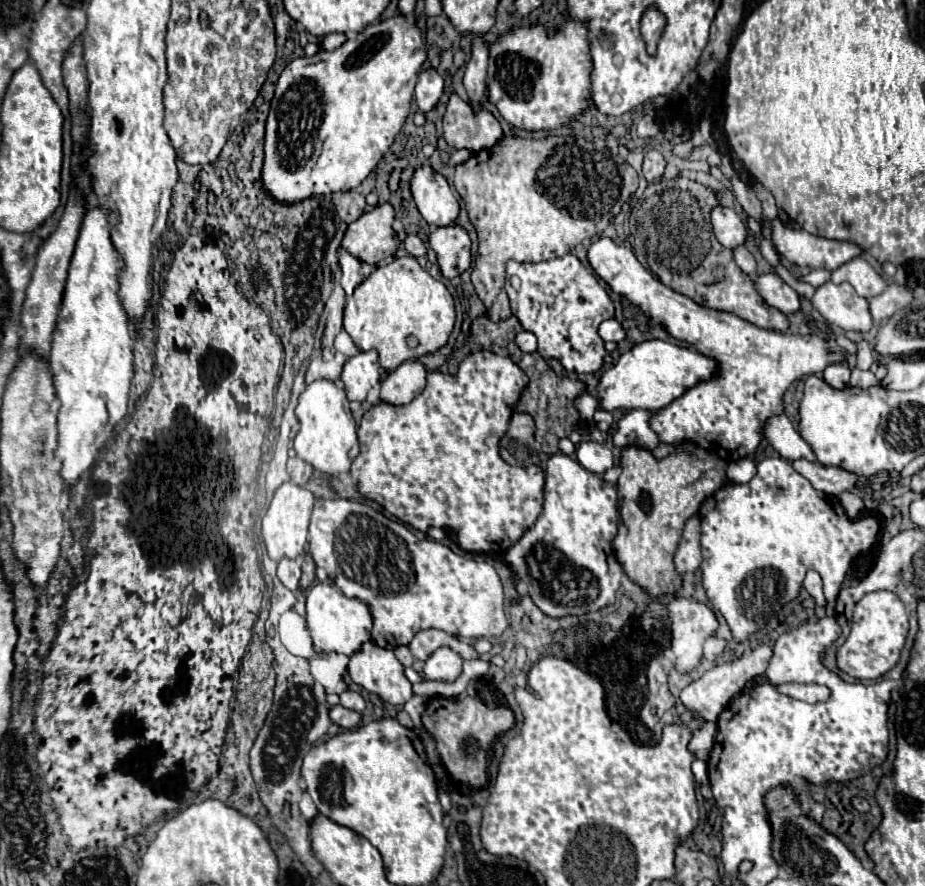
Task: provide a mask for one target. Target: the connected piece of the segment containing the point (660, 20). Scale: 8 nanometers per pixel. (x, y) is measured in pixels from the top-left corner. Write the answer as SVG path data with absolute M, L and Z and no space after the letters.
M647 8L647 12L642 16L640 32L646 43L647 53L651 56L655 55L657 49L657 40L659 34L665 26L665 18L661 12Z

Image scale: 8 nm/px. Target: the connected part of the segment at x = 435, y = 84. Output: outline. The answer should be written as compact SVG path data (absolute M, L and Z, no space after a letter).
M433 68L421 72L417 86L415 86L415 102L417 102L419 110L423 114L433 110L435 104L439 102L441 94L443 94L443 78Z

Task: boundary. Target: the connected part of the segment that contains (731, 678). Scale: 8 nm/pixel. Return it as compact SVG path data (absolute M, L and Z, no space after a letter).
M763 644L761 648L753 648L751 652L747 654L741 654L741 656L735 656L723 664L717 664L715 668L711 668L709 672L705 672L697 682L689 684L683 692L681 692L681 702L685 704L687 710L693 710L697 714L703 716L703 720L707 722L715 722L719 712L731 702L731 698L735 698L739 692L743 692L745 684L751 682L753 678L761 676L769 664L769 658L773 656L773 650Z

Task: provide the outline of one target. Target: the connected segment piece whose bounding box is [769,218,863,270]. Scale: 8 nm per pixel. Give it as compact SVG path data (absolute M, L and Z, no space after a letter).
M771 220L771 240L775 250L789 262L801 268L827 268L835 270L847 260L863 254L863 248L853 242L839 242L813 236L805 230L791 230L781 220Z

